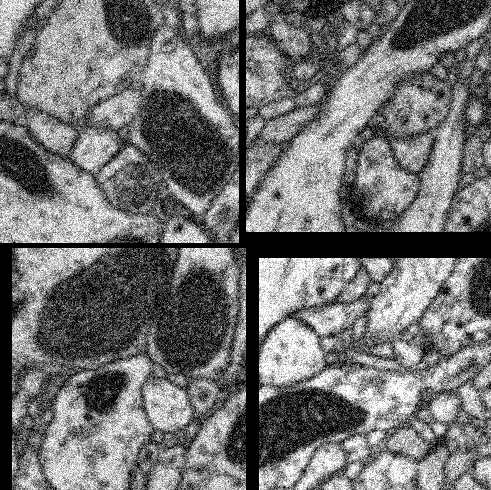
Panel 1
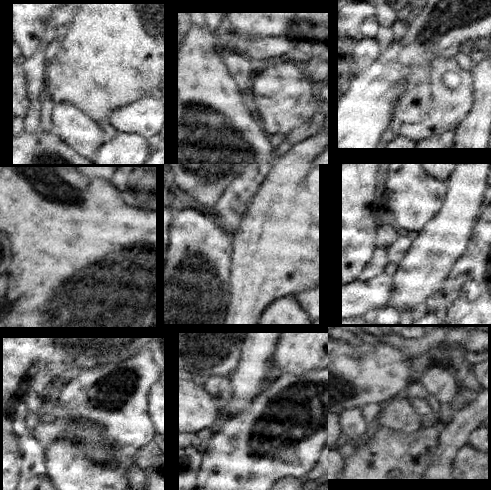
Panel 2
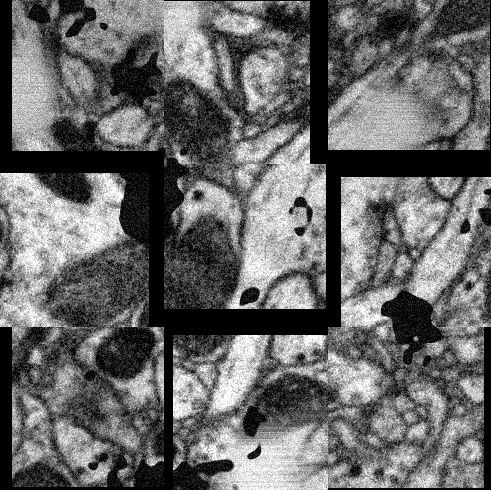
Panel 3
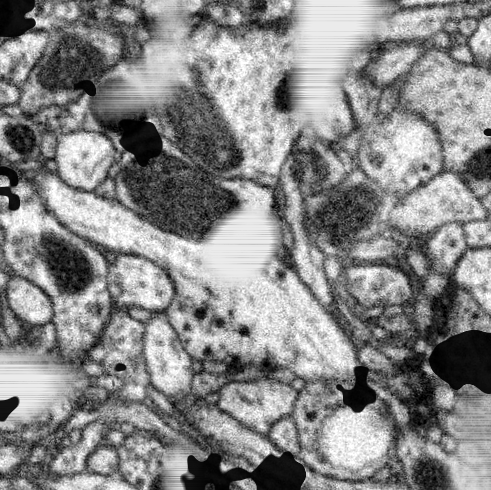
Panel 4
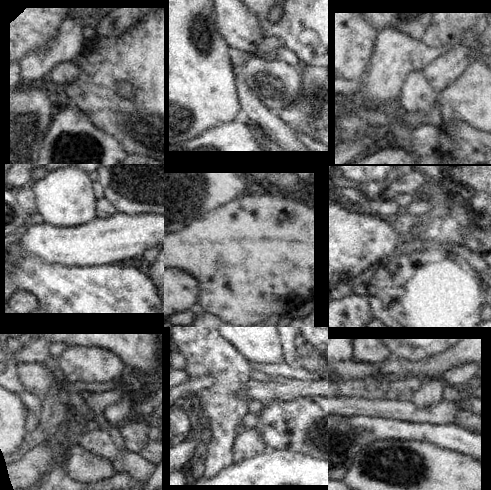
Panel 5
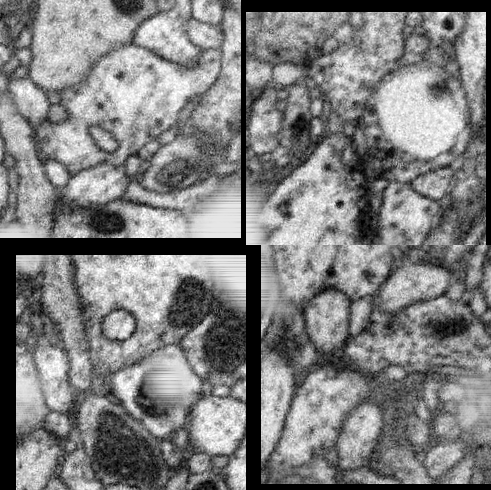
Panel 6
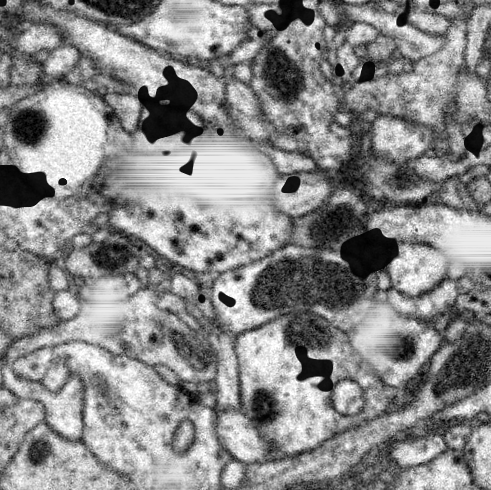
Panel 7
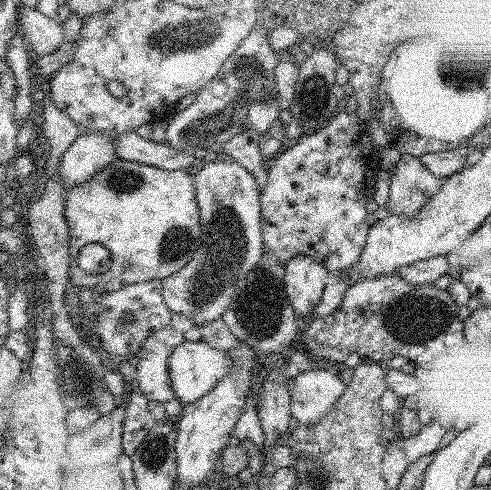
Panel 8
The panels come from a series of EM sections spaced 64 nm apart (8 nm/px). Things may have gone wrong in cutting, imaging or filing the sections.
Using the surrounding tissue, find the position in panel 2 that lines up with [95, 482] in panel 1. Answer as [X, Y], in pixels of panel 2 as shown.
[98, 486]

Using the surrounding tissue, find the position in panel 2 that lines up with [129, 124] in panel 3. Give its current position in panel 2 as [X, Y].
[120, 158]

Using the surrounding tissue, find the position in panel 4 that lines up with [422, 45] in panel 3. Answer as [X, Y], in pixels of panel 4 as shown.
[397, 429]

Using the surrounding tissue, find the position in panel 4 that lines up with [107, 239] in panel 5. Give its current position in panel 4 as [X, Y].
[96, 217]

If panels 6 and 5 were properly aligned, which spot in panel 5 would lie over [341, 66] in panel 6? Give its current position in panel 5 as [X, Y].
[452, 206]

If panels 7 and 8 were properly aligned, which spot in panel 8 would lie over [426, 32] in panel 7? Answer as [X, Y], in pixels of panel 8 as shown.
[406, 469]

